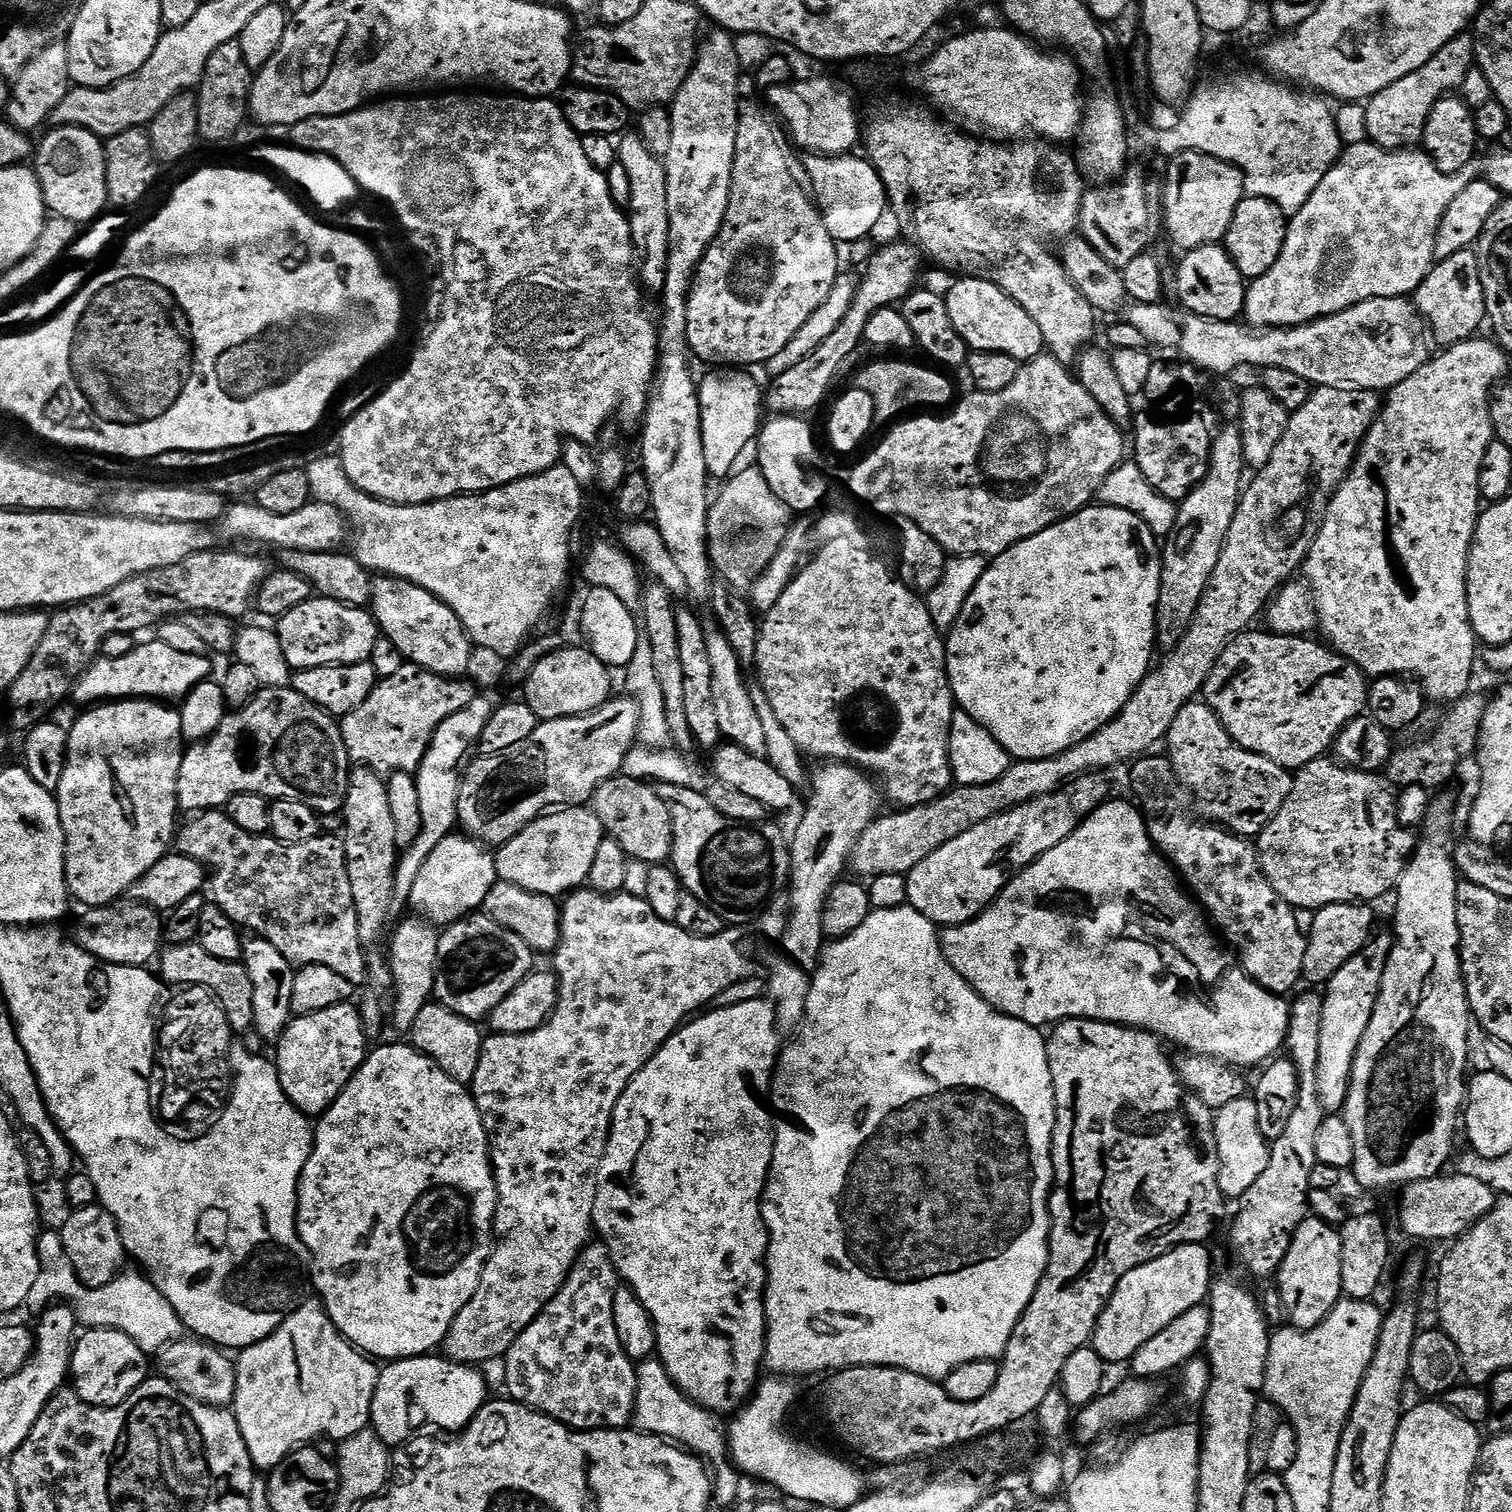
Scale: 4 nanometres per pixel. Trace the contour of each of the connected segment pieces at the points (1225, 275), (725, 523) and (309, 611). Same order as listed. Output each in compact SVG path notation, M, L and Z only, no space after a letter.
M1220 244L1189 251L1176 272L1176 292L1193 316L1206 316L1210 320L1235 321L1244 307L1246 277L1228 256L1228 249Z
M752 466L738 473L725 486L717 500L715 497L709 505L707 552L713 569L718 572L734 572L733 585L749 587L783 544L791 520L791 509L770 490L759 467Z
M313 598L302 606L294 606L294 610L279 617L278 624L282 654L286 654L288 667L293 670L371 661L376 639L379 641L382 636L376 619L367 607L355 608L353 604L323 598Z

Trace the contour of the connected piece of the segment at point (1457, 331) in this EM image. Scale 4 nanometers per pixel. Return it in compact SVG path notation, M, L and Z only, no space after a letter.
M1475 251L1459 252L1433 263L1427 278L1416 288L1414 303L1416 311L1424 317L1435 343L1437 340L1440 346L1451 346L1473 339L1479 333L1476 331L1480 323L1486 320L1480 263Z

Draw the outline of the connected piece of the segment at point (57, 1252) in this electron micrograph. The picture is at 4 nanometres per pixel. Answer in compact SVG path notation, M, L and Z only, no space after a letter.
M41 1231L38 1236L38 1247L40 1273L34 1282L34 1290L30 1290L28 1295L27 1311L40 1314L53 1302L67 1302L75 1319L80 1319L85 1324L85 1329L112 1328L129 1336L142 1351L149 1354L159 1353L167 1344L172 1344L185 1335L184 1321L147 1275L135 1276L134 1273L125 1271L115 1276L109 1284L103 1284L101 1288L89 1288L72 1269L59 1231Z

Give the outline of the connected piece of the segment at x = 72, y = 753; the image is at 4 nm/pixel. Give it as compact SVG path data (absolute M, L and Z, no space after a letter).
M129 698L127 700L117 700L115 702L104 702L99 706L93 707L91 710L85 711L88 712L85 716L80 716L76 720L76 725L73 728L70 728L68 732L68 761L64 763L64 769L62 770L62 782L57 786L55 790L56 805L60 808L60 817L62 818L62 826L64 827L64 880L68 884L68 894L73 901L76 900L80 904L84 904L85 909L89 908L106 908L117 903L116 900L124 891L135 889L136 884L139 880L146 875L151 868L159 862L159 860L169 855L170 849L168 848L171 844L174 844L174 837L178 832L178 824L176 828L176 812L178 813L178 801L176 799L176 791L178 790L178 774L180 773L180 767L182 766L182 758L186 751L186 741L184 735L182 734L182 718L180 717L179 711L175 707L169 706L164 702L157 702L155 700L150 700L147 698Z

